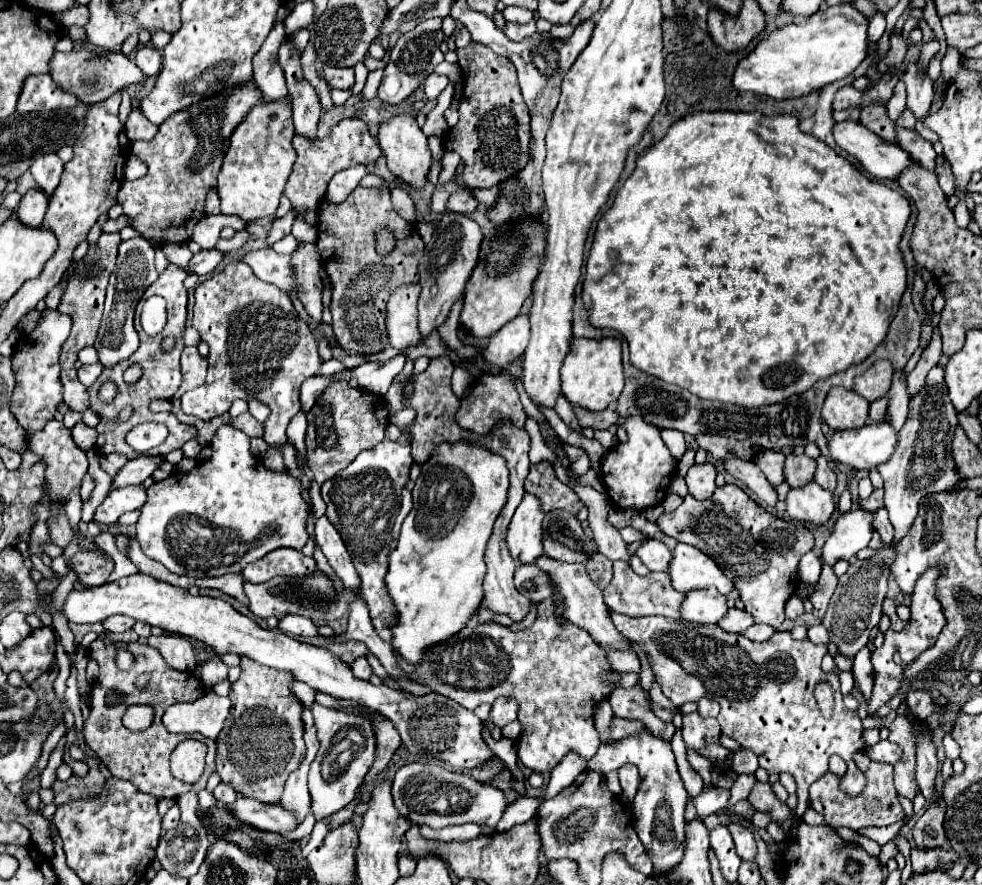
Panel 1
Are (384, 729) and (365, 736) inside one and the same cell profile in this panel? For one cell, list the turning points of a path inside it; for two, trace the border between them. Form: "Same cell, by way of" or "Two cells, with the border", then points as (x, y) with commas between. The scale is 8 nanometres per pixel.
Two cells, with the border (363, 782), (366, 774), (371, 770), (372, 764), (375, 762), (377, 746), (375, 726), (369, 716)

